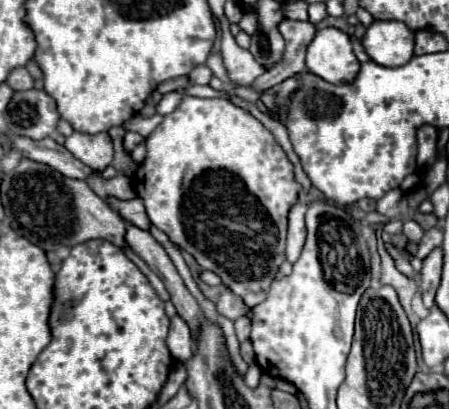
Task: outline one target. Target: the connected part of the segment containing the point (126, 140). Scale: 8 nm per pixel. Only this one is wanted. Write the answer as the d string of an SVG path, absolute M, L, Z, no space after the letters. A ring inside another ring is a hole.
M127 131L125 137L123 137L123 149L125 149L125 153L131 153L135 149L135 145L139 145L141 141L143 141L143 137L139 133Z

